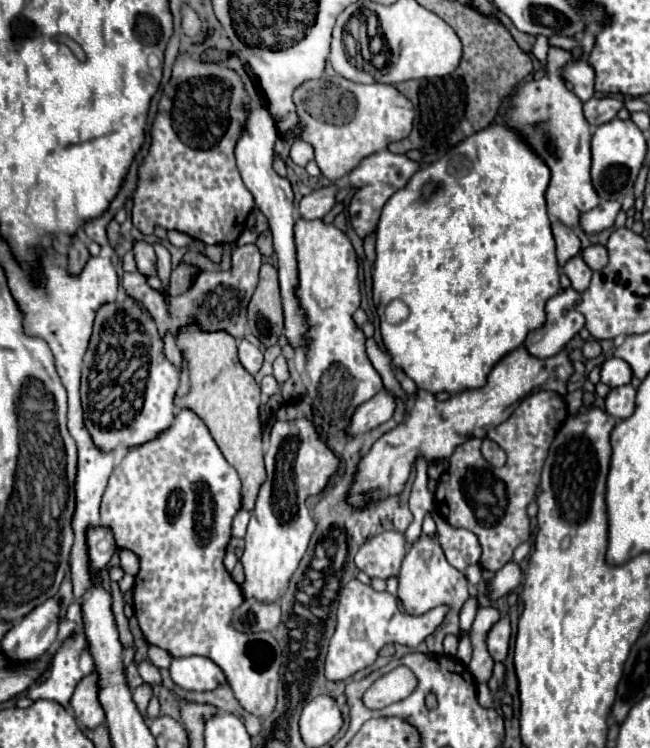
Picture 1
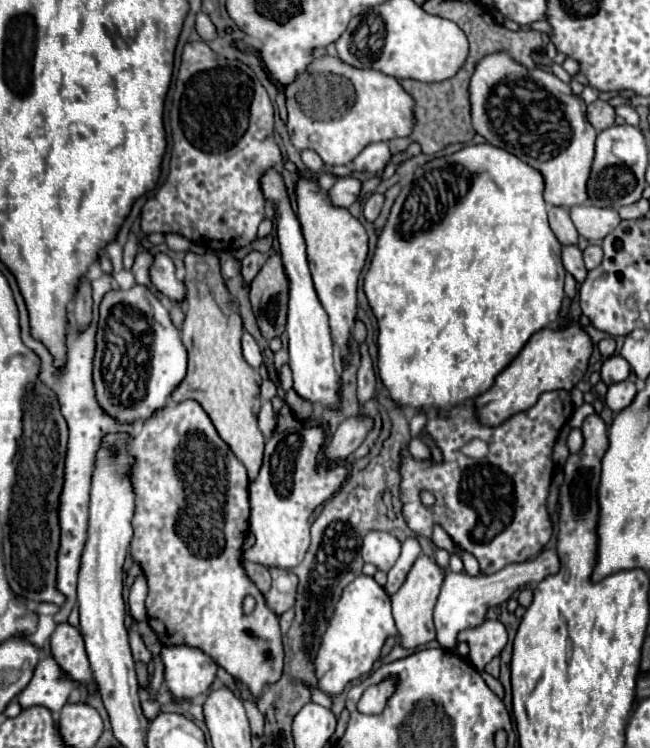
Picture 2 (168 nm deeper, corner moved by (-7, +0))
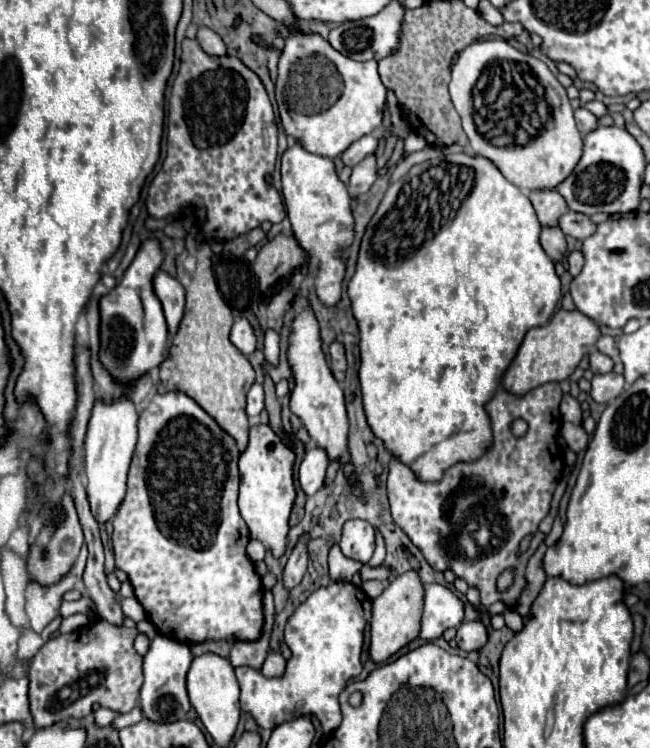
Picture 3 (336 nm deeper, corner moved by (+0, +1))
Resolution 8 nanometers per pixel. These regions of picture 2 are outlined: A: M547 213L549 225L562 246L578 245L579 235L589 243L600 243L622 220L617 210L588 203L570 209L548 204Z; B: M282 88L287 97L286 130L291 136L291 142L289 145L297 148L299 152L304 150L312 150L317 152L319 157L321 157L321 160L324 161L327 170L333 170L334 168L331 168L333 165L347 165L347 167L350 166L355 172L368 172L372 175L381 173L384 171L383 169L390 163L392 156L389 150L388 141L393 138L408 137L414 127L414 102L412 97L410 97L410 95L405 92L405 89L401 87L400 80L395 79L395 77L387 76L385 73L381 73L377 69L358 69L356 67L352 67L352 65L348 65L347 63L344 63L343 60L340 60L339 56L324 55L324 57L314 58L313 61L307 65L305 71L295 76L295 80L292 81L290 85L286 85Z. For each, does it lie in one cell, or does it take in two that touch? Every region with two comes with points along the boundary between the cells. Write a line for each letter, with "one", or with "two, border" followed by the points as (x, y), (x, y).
A: two, border (570, 209), (570, 219), (579, 234)
B: two, border (387, 142), (382, 140), (371, 142), (351, 162), (350, 166)

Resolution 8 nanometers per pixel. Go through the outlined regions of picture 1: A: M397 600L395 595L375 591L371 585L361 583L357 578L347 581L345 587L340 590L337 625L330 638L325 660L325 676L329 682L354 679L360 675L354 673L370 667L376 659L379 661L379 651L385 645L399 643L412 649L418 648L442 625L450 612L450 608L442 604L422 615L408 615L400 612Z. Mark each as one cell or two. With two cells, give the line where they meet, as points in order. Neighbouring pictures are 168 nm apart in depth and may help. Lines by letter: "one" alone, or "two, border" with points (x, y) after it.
A: one

